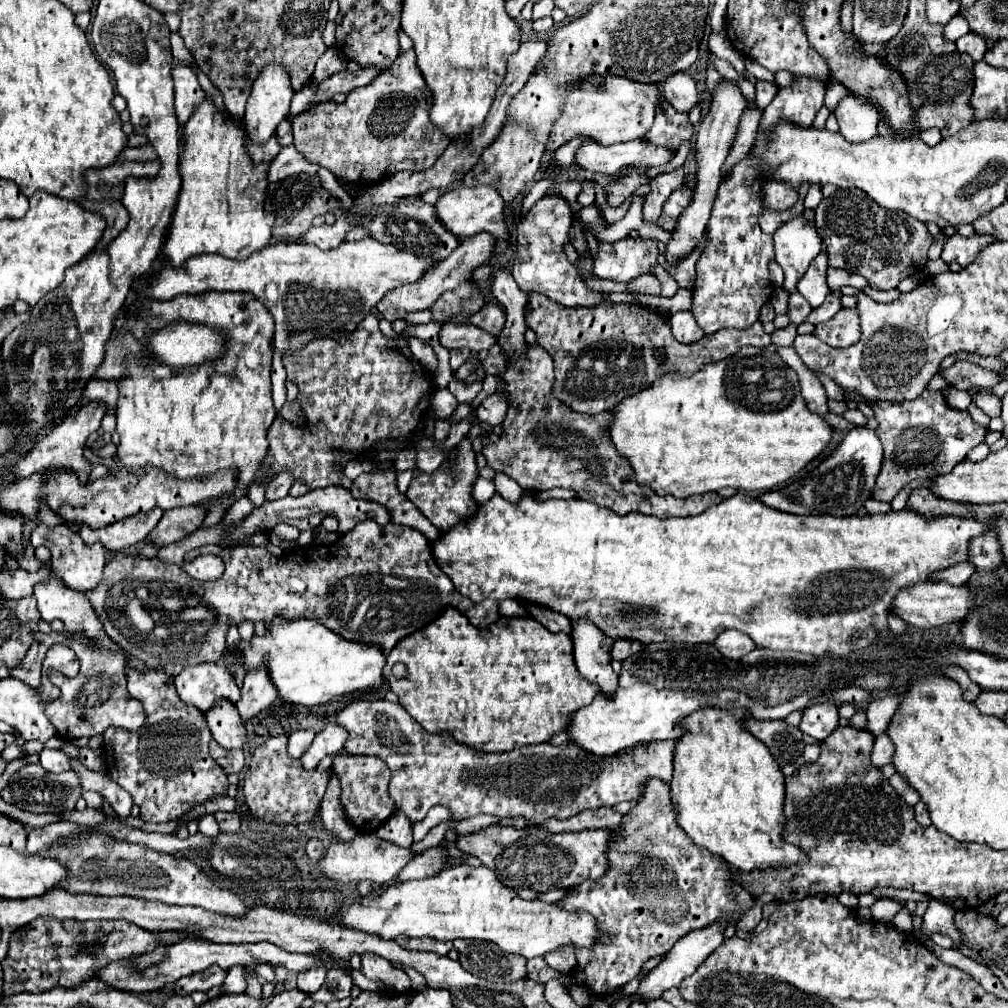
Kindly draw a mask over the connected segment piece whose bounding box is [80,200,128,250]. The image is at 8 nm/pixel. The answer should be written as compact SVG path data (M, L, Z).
M82 200L80 204L82 204L86 210L90 210L90 212L102 214L102 216L106 218L106 222L108 222L108 226L106 226L106 230L104 230L104 236L102 236L102 240L98 242L96 250L106 248L106 244L108 244L110 240L114 240L114 236L116 236L116 234L126 226L126 222L128 222L128 210L126 210L126 206L122 206L120 202Z

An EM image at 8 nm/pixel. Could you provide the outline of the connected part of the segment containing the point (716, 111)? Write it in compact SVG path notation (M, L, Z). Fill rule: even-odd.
M720 78L714 94L712 94L712 106L710 112L706 114L706 118L700 122L698 126L698 134L696 134L696 160L698 160L698 176L696 176L696 188L694 188L694 198L690 202L690 206L682 212L682 216L678 218L678 226L672 232L672 242L666 246L668 248L668 264L678 264L678 256L680 254L690 254L692 250L696 250L700 238L704 236L710 212L712 212L712 204L714 204L714 196L718 190L718 184L722 182L720 178L720 168L730 152L740 116L746 108L746 98L742 96L738 84L734 80L728 78Z

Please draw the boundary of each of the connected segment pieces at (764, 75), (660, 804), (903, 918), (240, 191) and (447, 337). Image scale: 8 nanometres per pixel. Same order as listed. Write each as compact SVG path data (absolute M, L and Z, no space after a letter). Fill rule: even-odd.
M746 60L746 70L756 78L756 80L768 80L768 82L774 82L774 74L772 72L768 72L766 68L762 68L758 62L754 62L754 60Z
M658 778L646 780L644 798L638 800L636 808L624 816L620 828L614 830L614 838L610 844L610 870L598 880L586 880L576 888L570 888L572 896L562 900L562 906L568 910L584 908L596 916L602 938L598 946L578 950L576 952L576 968L572 970L572 978L578 984L586 984L598 998L612 994L622 988L626 982L638 976L642 964L652 956L666 954L674 942L678 942L688 932L714 924L724 912L738 912L738 904L734 898L734 882L730 872L726 870L726 862L722 858L714 858L714 854L706 854L706 850L698 850L682 830L678 830L674 818L674 804L670 802L670 786Z
M902 908L902 910L896 914L896 918L894 918L894 926L896 926L898 930L906 930L906 932L912 930L912 918L910 918L910 914L908 914L906 908Z
M204 98L202 106L194 110L190 120L184 124L182 130L182 146L186 160L178 162L180 176L182 176L182 190L178 198L178 206L174 212L172 220L172 230L168 234L168 240L164 244L164 264L170 264L174 268L180 268L188 258L198 256L198 254L220 254L232 260L244 260L252 252L262 250L268 244L276 244L272 238L272 226L274 226L274 216L270 216L264 210L264 198L268 194L268 170L270 164L260 164L254 166L252 158L248 156L248 150L244 148L244 138L246 130L240 120L226 118L210 98Z
M448 320L440 326L438 342L446 350L468 348L472 352L480 352L480 350L488 350L496 342L496 338L472 324L458 324L458 322Z

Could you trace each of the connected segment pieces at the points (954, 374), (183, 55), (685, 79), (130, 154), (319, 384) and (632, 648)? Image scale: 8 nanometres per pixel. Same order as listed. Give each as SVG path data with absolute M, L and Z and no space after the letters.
M958 360L952 368L940 370L940 374L948 380L950 386L958 388L958 390L970 390L970 388L980 388L980 390L992 390L1002 376L992 372L992 370L984 370L978 364L972 364L968 360Z
M172 32L172 34L170 34L170 44L172 44L172 54L174 54L174 58L178 58L178 60L182 60L182 62L186 62L186 64L192 62L192 56L188 54L188 50L186 50L186 46L184 46L184 40L180 38L178 32Z
M678 72L678 74L672 74L670 78L666 78L660 84L660 90L662 90L664 98L678 112L690 112L692 106L698 102L696 82L690 74L684 74L684 72Z
M146 144L137 148L126 148L120 154L122 161L154 161L156 160L156 151L151 144Z
M368 326L356 330L349 340L351 332L344 333L343 338L337 342L332 338L318 338L304 346L300 352L286 352L282 356L284 368L288 372L288 380L292 380L298 388L298 402L306 414L306 426L294 426L287 421L275 419L268 430L268 444L270 450L266 454L266 460L262 460L262 466L258 470L258 476L254 476L252 484L264 484L268 486L280 472L288 470L292 474L294 482L302 482L308 486L308 490L326 488L326 486L340 486L340 472L334 470L338 464L344 468L350 460L360 460L366 452L372 452L378 442L382 440L408 440L422 418L428 412L432 392L436 390L434 376L428 372L418 360L412 358L412 352L408 348L408 342L400 338L398 340L384 336L378 326Z
M616 640L614 646L612 646L612 658L614 660L626 660L628 656L640 652L642 648L642 642L634 642L634 640Z

